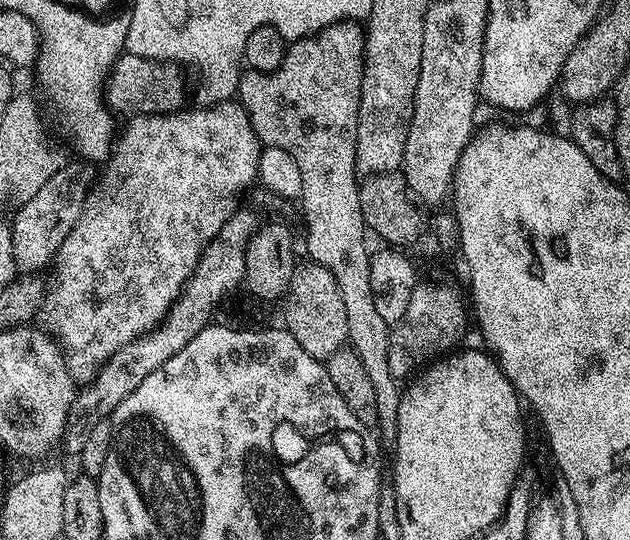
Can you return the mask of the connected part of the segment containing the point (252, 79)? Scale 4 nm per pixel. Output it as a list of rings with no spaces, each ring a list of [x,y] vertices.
[[[341,20],[338,24],[331,24],[329,28],[323,28],[314,36],[307,36],[301,40],[293,40],[287,45],[285,57],[282,58],[281,65],[273,72],[256,72],[245,71],[241,75],[238,85],[238,103],[242,105],[248,112],[250,118],[250,126],[254,126],[254,134],[260,140],[261,145],[266,148],[281,148],[286,150],[286,154],[290,154],[290,158],[294,158],[294,162],[298,162],[298,171],[302,174],[302,194],[298,201],[299,207],[304,207],[304,224],[308,227],[308,252],[310,260],[316,264],[321,264],[326,270],[334,276],[334,281],[337,283],[338,290],[342,294],[343,305],[346,306],[346,319],[348,327],[347,343],[350,345],[353,352],[358,354],[358,358],[362,362],[362,366],[366,370],[366,378],[370,378],[370,386],[374,386],[374,398],[378,401],[378,418],[376,424],[380,428],[380,436],[388,442],[396,439],[396,423],[398,422],[398,402],[400,401],[401,389],[396,388],[398,384],[397,377],[390,374],[390,362],[388,361],[388,334],[390,325],[382,320],[378,314],[377,307],[374,306],[373,291],[370,286],[370,266],[372,256],[368,252],[368,244],[364,241],[366,237],[366,225],[362,218],[362,202],[360,201],[360,184],[358,183],[358,173],[356,171],[356,135],[358,134],[358,110],[360,109],[360,83],[362,82],[362,74],[364,73],[364,42],[366,32],[359,23],[351,20]]]

